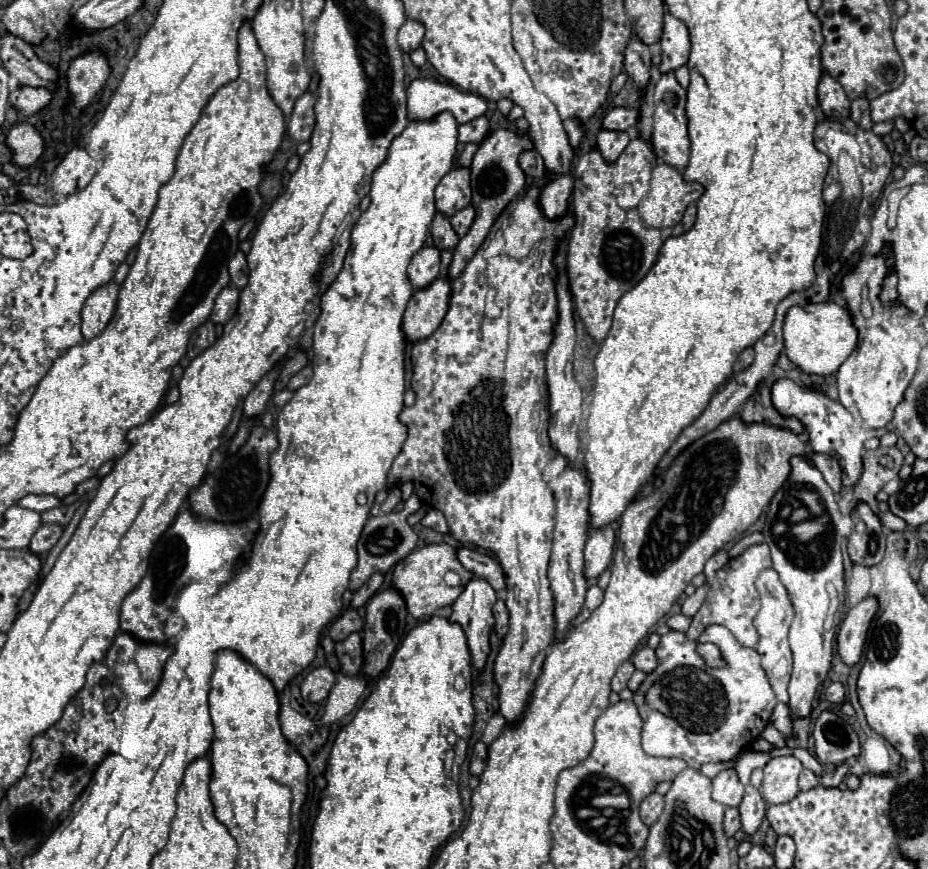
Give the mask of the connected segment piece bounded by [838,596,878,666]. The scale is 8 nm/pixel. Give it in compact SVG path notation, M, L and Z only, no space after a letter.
M868 596L862 602L858 602L854 608L848 610L840 624L840 638L838 638L838 654L848 664L854 666L862 658L866 632L870 628L870 622L878 610L876 596Z

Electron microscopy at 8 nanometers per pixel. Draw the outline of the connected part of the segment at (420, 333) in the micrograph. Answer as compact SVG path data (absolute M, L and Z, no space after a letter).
M436 278L428 288L418 288L404 312L402 330L406 338L412 342L428 338L444 320L450 296L452 284L448 278Z

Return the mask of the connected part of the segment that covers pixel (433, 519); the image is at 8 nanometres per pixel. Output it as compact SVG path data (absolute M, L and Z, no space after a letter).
M432 508L432 510L422 518L422 524L424 524L424 526L430 526L430 528L434 528L434 530L438 530L438 532L444 532L444 534L448 532L444 514L442 514L440 510L436 510L436 508Z

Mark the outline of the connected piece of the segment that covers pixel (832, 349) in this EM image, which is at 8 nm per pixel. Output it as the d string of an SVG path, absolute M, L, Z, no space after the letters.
M834 302L792 306L784 318L784 352L802 372L828 376L834 374L840 364L852 354L856 346L856 328L848 310Z

